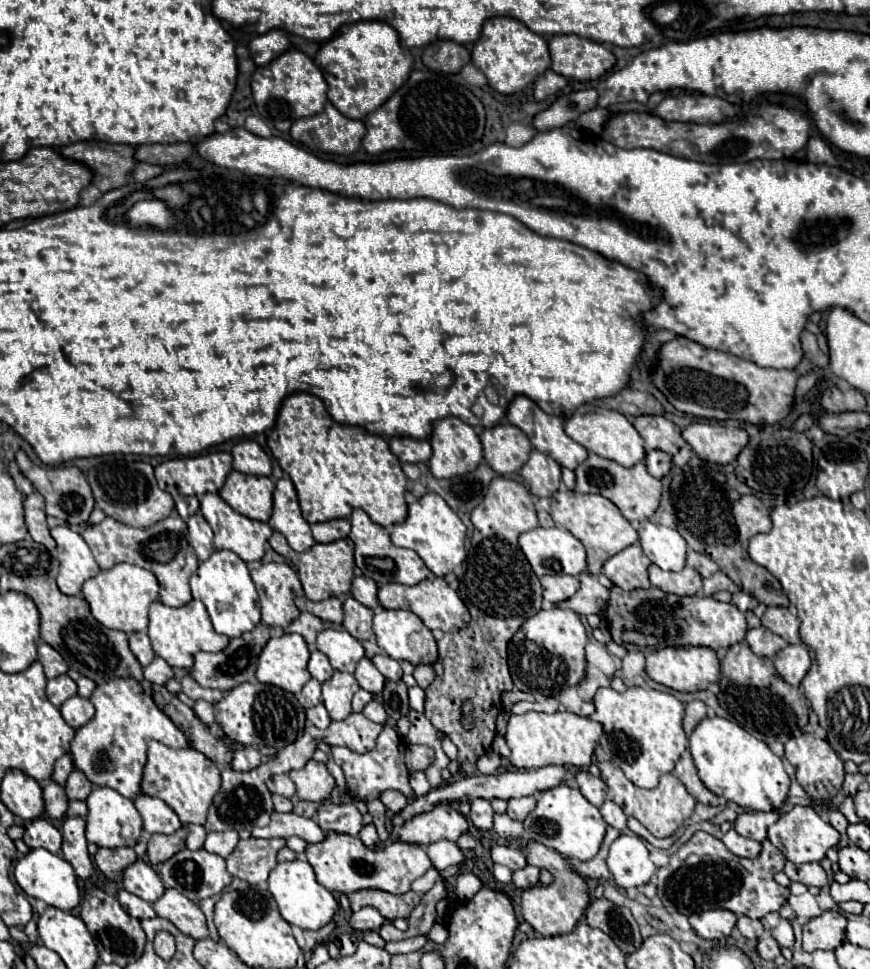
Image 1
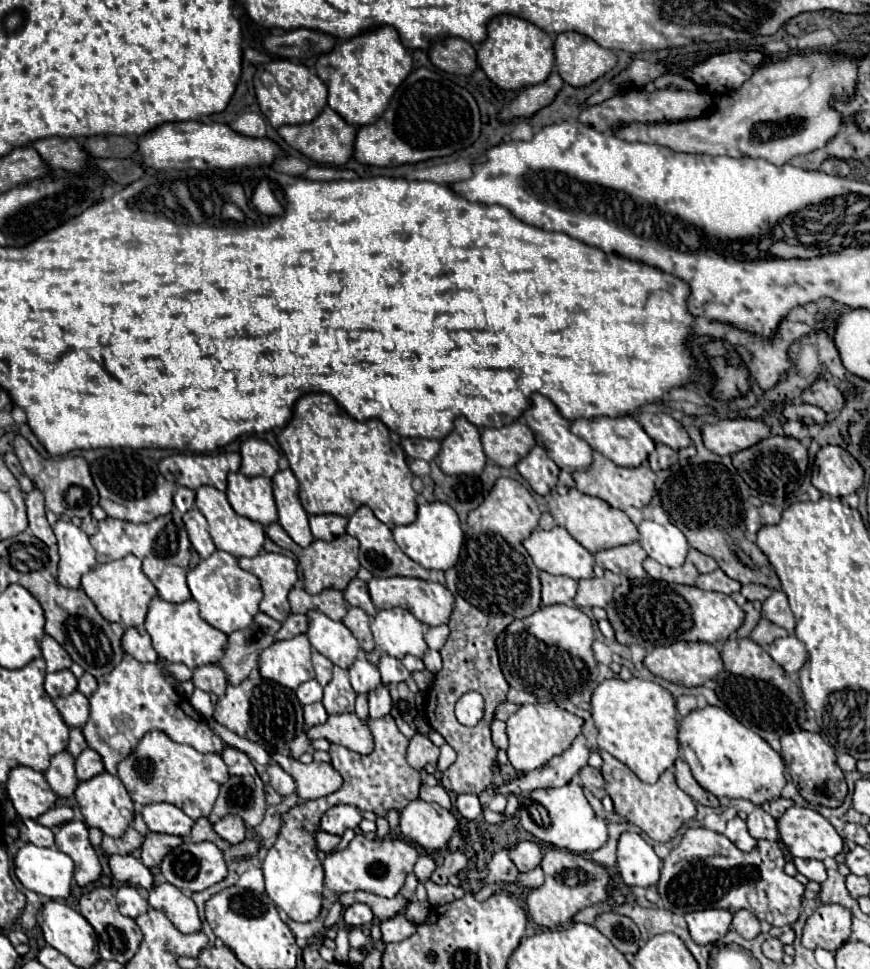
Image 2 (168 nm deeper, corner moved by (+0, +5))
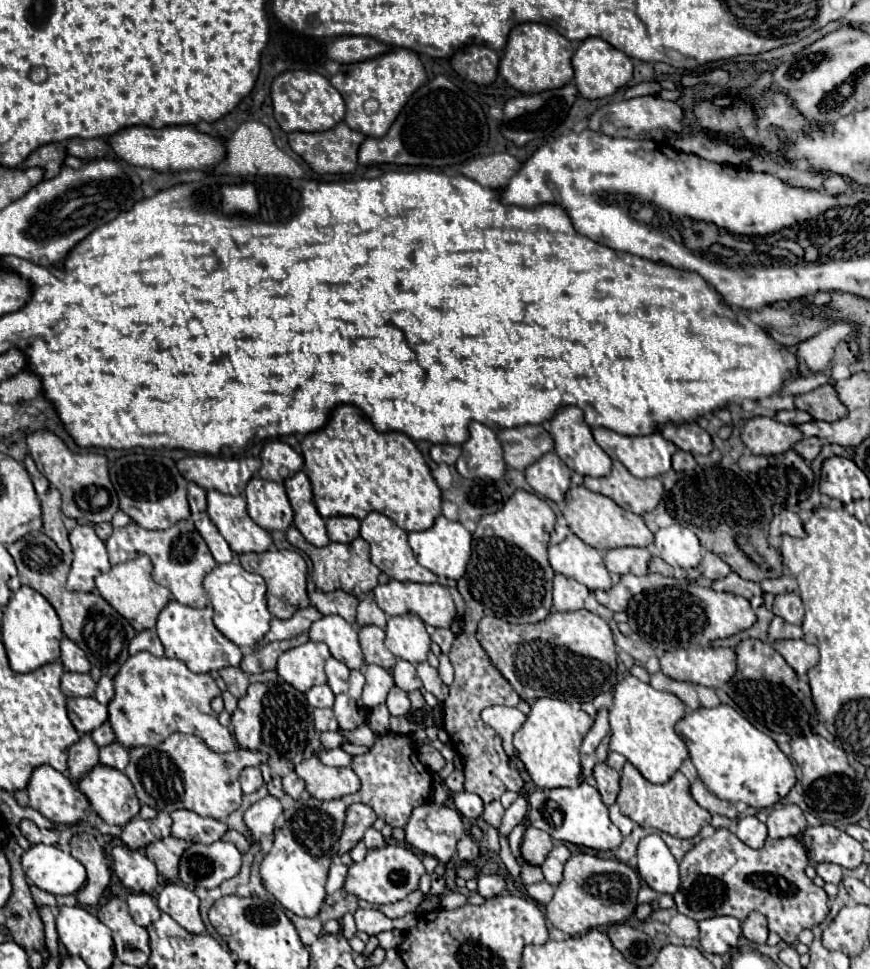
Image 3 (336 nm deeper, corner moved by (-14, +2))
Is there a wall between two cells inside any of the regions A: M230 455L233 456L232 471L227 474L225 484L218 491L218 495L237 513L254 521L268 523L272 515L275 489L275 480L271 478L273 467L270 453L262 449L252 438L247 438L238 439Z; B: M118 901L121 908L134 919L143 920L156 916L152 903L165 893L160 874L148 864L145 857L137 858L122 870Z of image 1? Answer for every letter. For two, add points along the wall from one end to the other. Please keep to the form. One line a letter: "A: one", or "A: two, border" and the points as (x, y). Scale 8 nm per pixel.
A: two, border (232, 470), (234, 469), (245, 474), (268, 476), (270, 478)
B: two, border (121, 888), (140, 896), (151, 904)

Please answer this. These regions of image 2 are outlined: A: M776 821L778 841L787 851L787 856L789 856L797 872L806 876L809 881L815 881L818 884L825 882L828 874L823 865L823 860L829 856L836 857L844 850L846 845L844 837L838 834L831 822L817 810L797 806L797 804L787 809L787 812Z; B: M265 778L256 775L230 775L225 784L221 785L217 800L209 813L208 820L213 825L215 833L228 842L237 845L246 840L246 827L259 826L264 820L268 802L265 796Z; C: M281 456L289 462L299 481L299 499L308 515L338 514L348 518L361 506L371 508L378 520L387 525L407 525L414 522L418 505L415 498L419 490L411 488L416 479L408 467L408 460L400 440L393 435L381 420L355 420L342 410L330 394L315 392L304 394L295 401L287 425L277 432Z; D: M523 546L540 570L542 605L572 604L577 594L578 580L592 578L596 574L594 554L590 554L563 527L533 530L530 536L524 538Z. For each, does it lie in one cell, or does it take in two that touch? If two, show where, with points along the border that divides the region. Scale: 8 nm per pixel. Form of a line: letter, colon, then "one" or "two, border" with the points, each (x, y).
A: two, border (790, 858), (796, 856), (820, 859), (822, 861)
B: two, border (212, 824), (222, 816), (232, 814), (237, 815), (246, 826)
C: one
D: two, border (540, 571), (568, 575), (577, 581)

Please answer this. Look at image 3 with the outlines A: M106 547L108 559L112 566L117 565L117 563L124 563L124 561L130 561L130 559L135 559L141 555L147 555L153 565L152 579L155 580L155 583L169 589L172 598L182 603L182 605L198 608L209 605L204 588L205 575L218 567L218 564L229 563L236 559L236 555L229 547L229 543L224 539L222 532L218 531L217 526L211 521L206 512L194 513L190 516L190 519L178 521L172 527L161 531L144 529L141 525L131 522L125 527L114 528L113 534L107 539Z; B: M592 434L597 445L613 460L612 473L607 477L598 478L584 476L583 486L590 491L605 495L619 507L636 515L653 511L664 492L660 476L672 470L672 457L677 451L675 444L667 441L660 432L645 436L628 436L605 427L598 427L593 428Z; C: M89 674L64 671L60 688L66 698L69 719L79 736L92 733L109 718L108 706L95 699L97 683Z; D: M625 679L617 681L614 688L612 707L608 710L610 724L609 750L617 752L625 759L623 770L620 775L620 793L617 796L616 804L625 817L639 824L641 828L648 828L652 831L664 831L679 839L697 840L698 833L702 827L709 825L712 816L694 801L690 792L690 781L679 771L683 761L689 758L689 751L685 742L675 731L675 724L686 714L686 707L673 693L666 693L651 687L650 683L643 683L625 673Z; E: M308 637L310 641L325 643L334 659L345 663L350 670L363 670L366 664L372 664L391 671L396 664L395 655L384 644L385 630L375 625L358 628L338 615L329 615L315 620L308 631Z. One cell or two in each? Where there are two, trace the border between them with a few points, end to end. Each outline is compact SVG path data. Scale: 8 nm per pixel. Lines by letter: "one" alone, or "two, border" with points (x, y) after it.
A: two, border (190, 517), (194, 528), (208, 546), (217, 564)
B: two, border (613, 461), (615, 459), (618, 460), (635, 476), (659, 478)
C: two, border (93, 696), (78, 695), (66, 698)
D: two, border (627, 762), (630, 762), (649, 781), (655, 783), (665, 782), (678, 770)
E: two, border (358, 628), (357, 638), (365, 664)

